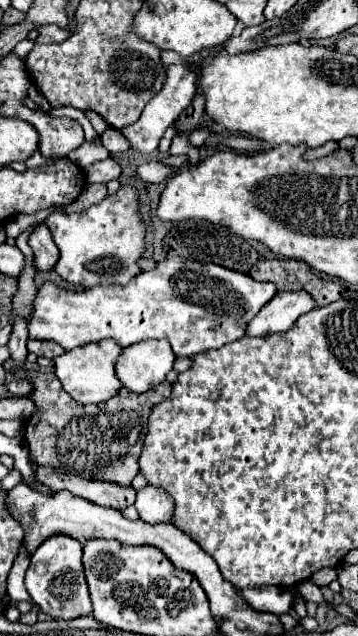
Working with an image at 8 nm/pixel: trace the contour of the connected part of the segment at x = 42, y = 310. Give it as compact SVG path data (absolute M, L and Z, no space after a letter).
M170 257L156 263L154 269L138 273L128 285L116 283L72 291L46 281L32 301L28 339L54 341L64 349L102 339L114 339L120 347L146 339L168 339L176 357L194 357L200 351L218 349L244 337L246 323L274 293L274 283L254 281L246 273Z

